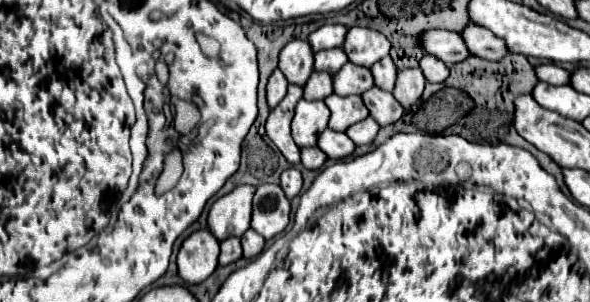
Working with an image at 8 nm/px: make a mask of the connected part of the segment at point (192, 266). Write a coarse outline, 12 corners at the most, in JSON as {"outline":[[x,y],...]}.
{"outline":[[189,235],[177,255],[179,277],[203,283],[215,269],[219,241]]}

